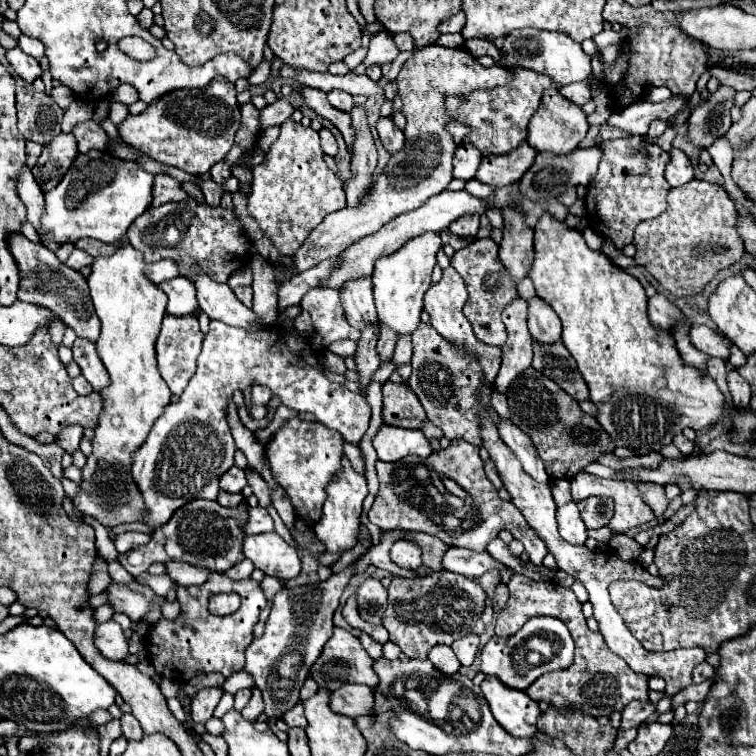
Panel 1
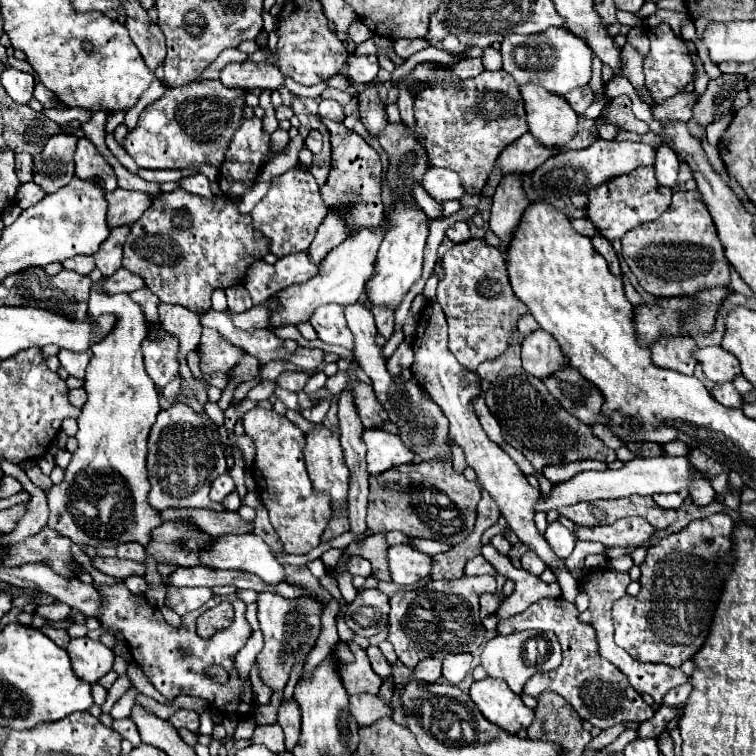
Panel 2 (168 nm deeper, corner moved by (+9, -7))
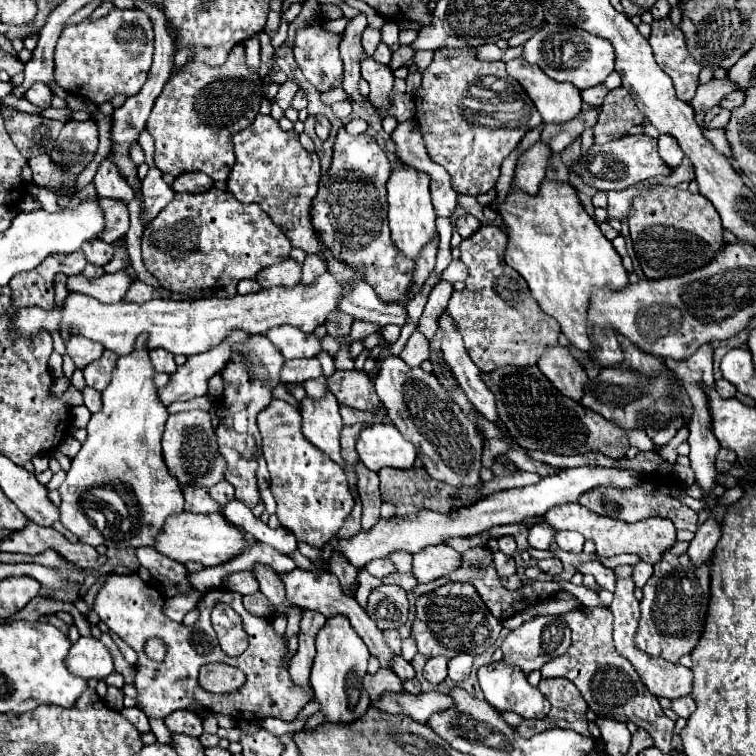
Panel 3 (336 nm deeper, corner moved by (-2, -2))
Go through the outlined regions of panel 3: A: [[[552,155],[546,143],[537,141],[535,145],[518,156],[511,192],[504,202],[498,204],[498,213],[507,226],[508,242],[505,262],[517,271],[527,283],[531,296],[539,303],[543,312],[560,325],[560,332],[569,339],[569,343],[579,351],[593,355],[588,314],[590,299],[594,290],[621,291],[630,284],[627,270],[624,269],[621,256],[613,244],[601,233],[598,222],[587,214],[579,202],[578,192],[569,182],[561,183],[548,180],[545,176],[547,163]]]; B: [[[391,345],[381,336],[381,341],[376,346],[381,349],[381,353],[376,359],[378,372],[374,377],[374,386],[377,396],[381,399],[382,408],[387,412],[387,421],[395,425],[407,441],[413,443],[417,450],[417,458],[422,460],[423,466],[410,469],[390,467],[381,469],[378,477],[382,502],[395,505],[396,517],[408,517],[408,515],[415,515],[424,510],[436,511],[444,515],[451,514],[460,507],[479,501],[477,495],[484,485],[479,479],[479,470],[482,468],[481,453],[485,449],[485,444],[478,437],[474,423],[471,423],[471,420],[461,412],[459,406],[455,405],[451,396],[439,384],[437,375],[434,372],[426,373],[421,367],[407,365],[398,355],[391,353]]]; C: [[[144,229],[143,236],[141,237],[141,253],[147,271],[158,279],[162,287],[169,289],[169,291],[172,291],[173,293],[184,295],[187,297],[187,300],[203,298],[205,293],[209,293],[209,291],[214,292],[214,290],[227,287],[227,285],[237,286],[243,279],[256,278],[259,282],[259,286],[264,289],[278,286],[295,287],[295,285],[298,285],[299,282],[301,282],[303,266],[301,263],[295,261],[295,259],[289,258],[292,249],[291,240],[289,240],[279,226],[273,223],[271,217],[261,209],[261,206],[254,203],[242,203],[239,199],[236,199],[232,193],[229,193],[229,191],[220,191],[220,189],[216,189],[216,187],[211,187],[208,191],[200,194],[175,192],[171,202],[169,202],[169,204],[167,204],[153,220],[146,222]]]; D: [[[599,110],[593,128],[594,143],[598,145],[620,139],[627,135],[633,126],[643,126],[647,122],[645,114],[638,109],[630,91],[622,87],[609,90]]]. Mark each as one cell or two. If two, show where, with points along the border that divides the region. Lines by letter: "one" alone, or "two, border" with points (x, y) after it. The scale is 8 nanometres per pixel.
A: two, border (545, 177), (534, 194), (528, 194), (512, 186)
B: two, border (422, 466), (432, 477), (452, 485), (473, 485), (479, 480)
C: two, border (288, 258), (265, 266), (256, 277)
D: one

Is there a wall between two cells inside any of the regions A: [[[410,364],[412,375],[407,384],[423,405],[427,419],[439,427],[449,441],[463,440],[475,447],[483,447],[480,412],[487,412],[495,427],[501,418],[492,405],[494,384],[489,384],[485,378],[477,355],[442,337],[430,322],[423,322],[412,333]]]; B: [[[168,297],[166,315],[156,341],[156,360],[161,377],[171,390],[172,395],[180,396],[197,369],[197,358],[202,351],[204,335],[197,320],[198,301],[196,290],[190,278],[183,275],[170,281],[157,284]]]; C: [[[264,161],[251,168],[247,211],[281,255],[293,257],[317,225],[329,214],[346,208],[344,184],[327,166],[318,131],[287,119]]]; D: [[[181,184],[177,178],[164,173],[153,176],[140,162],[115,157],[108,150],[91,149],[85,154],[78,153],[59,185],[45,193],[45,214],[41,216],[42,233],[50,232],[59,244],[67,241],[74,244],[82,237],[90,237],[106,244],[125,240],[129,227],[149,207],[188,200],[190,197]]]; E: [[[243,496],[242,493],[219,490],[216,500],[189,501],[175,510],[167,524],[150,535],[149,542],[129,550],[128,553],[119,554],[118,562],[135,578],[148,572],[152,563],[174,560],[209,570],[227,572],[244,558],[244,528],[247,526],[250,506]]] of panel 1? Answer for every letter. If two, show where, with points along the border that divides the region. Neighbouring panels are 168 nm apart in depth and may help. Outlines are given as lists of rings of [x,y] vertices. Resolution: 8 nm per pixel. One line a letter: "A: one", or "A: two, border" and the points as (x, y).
A: one
B: two, border (166, 313), (176, 315), (196, 313)
C: one
D: two, border (154, 176), (152, 191), (152, 205)
E: two, border (243, 497), (231, 507), (222, 506), (216, 499)

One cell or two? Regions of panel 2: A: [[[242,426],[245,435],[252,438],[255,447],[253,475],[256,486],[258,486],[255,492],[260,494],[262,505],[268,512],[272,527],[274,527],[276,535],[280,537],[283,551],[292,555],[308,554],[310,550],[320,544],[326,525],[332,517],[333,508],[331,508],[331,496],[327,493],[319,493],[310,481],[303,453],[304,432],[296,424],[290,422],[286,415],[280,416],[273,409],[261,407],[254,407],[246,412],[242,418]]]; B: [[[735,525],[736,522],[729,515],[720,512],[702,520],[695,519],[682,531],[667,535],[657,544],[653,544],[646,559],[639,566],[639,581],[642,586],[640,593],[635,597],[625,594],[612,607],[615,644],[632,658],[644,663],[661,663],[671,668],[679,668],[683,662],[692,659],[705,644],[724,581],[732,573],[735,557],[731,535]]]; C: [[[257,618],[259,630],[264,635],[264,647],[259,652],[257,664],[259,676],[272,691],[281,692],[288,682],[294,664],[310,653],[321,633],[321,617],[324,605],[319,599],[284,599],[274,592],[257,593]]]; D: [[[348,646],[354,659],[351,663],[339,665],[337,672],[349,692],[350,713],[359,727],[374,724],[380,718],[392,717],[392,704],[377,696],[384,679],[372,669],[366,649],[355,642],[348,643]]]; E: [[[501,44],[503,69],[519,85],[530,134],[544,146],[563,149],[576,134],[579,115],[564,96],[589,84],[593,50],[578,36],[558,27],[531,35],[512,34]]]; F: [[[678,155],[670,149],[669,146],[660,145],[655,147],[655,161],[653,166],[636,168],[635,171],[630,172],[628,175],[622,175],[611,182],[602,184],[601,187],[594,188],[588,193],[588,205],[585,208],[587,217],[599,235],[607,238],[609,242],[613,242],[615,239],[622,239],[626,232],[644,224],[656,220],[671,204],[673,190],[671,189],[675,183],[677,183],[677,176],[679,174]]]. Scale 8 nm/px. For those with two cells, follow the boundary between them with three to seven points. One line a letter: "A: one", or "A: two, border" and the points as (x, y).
A: one
B: one
C: one
D: two, border (349, 695), (361, 692), (376, 695)
E: two, border (519, 85), (532, 82), (563, 96)
F: two, border (653, 166), (654, 177), (660, 183), (670, 188)

